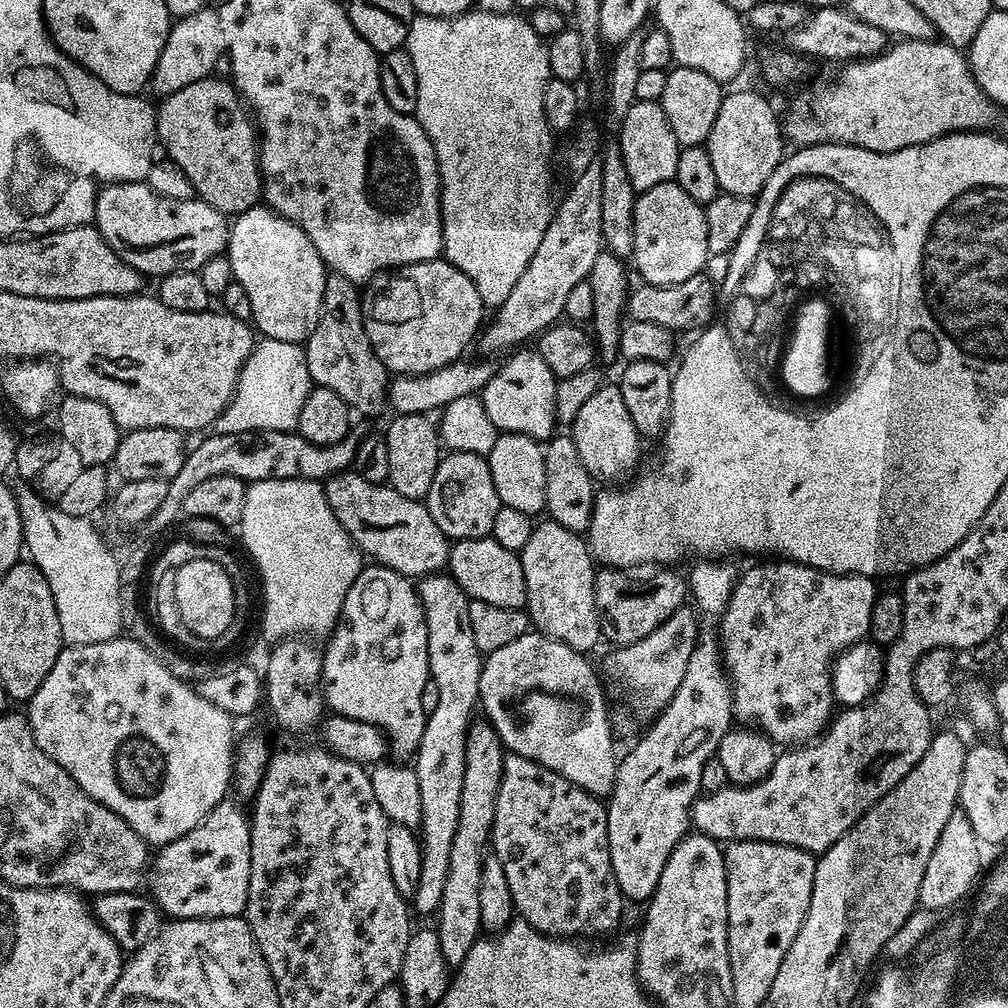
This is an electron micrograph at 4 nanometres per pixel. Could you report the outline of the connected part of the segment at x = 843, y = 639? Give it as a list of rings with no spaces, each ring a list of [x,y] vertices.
[[[787,558],[775,561],[777,564],[756,564],[739,573],[736,585],[732,588],[732,596],[728,599],[722,615],[719,617],[720,636],[718,647],[722,653],[722,664],[732,687],[732,714],[741,725],[759,729],[771,741],[780,746],[799,746],[813,738],[828,727],[834,715],[834,697],[832,694],[832,673],[830,665],[844,649],[852,644],[859,644],[869,635],[872,607],[876,604],[877,581],[871,576],[849,576],[839,572],[823,572],[820,568],[811,568],[804,563],[796,564]]]

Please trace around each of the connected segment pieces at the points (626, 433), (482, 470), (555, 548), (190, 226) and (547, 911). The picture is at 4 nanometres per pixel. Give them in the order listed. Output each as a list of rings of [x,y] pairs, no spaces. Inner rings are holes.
[[[601,383],[600,388],[594,390],[594,394],[590,394],[590,399],[582,405],[582,410],[578,410],[578,418],[574,418],[574,422],[570,425],[570,435],[574,446],[578,446],[578,458],[582,458],[582,466],[586,466],[586,470],[597,481],[619,481],[616,479],[619,476],[626,475],[635,466],[636,459],[640,456],[642,437],[636,431],[634,422],[630,422],[630,414],[626,410],[626,402],[622,402],[622,394],[615,383]]]
[[[449,451],[441,459],[426,497],[430,518],[453,541],[491,537],[494,514],[502,507],[487,459],[478,454]]]
[[[544,518],[541,524],[539,521],[533,527],[518,555],[528,591],[526,611],[535,631],[570,646],[576,652],[591,653],[591,648],[601,643],[602,633],[594,598],[598,568],[585,537],[566,530],[566,526],[558,526],[551,518]]]
[[[146,182],[106,184],[94,196],[94,227],[104,241],[134,270],[145,277],[159,278],[167,272],[198,270],[208,260],[221,255],[228,246],[229,221],[225,213],[199,198],[175,200],[162,198]]]
[[[505,755],[500,785],[496,795],[494,806],[494,822],[492,823],[492,835],[490,848],[494,853],[494,859],[502,862],[502,874],[505,875],[506,886],[510,888],[510,898],[515,915],[524,920],[534,930],[538,930],[543,936],[558,936],[561,938],[581,938],[580,936],[604,936],[612,932],[620,924],[620,915],[626,905],[625,896],[620,893],[618,882],[614,878],[614,866],[610,862],[610,850],[608,849],[608,809],[597,797],[590,795],[586,790],[574,786],[562,774],[554,774],[546,766],[542,766],[533,760],[527,760],[521,756]]]

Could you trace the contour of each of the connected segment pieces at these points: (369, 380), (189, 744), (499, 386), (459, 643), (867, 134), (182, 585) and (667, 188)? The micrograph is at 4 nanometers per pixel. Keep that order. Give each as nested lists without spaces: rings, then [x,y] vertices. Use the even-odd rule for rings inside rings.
[[[329,275],[324,282],[320,317],[308,335],[302,351],[308,367],[308,379],[313,385],[334,390],[349,409],[376,412],[386,404],[390,373],[372,352],[372,344],[364,333],[361,297],[356,297],[357,285],[344,276]]]
[[[113,638],[93,644],[73,644],[61,647],[54,666],[46,674],[42,686],[38,686],[38,690],[31,700],[27,701],[26,708],[28,708],[26,709],[28,725],[32,728],[32,736],[36,739],[39,748],[51,760],[58,762],[58,766],[62,766],[68,771],[72,781],[87,796],[94,798],[99,804],[121,816],[143,840],[148,841],[149,845],[163,846],[172,840],[179,840],[187,836],[190,829],[195,828],[206,814],[211,813],[221,803],[220,795],[226,790],[229,791],[232,783],[232,761],[234,759],[233,717],[228,716],[222,710],[218,710],[218,706],[210,706],[210,702],[206,702],[206,698],[199,696],[191,683],[176,677],[174,672],[171,672],[162,661],[156,658],[154,654],[148,653],[134,639],[119,640],[119,638]],[[139,734],[144,736],[144,742],[140,742],[140,746],[142,746],[140,753],[138,754],[136,750],[124,752],[124,740],[130,740],[130,748],[132,748],[132,744],[136,746]]]
[[[516,350],[511,353],[513,355],[509,358],[508,361],[503,365],[502,363],[497,367],[495,374],[489,378],[488,383],[484,385],[482,389],[482,399],[485,406],[486,414],[489,415],[490,421],[493,422],[494,426],[499,429],[501,433],[506,432],[517,432],[518,434],[522,434],[523,436],[529,436],[530,438],[534,438],[535,440],[544,442],[549,439],[553,435],[552,428],[555,429],[557,427],[556,422],[556,382],[558,377],[552,373],[550,370],[550,366],[546,366],[546,362],[542,362],[542,358],[540,357],[539,351],[532,350],[532,352],[520,352],[524,350]]]
[[[433,574],[419,581],[418,595],[424,607],[424,621],[428,627],[428,675],[431,687],[436,687],[436,705],[431,705],[427,713],[420,745],[414,753],[414,767],[418,778],[418,798],[422,802],[420,811],[419,839],[422,841],[422,859],[420,862],[421,877],[447,877],[450,866],[450,850],[454,846],[454,834],[458,830],[460,803],[462,802],[462,786],[466,774],[466,733],[474,719],[472,707],[475,709],[480,694],[480,666],[482,654],[478,646],[474,646],[474,636],[468,625],[468,601],[464,591],[448,574]]]
[[[935,39],[931,40],[900,40],[891,48],[885,47],[882,52],[876,56],[868,59],[854,60],[843,65],[844,68],[837,74],[833,80],[828,80],[825,84],[820,85],[814,89],[811,96],[796,100],[788,108],[788,113],[782,116],[782,132],[789,141],[793,140],[796,146],[822,144],[822,143],[840,143],[840,144],[854,144],[866,150],[876,152],[894,152],[909,148],[915,144],[929,144],[932,140],[939,140],[942,136],[947,136],[954,132],[975,132],[977,130],[988,130],[992,123],[999,118],[1001,109],[998,107],[996,101],[990,99],[984,93],[980,83],[972,76],[972,69],[966,59],[965,53],[959,48],[952,47],[947,42],[937,42]]]
[[[191,560],[175,569],[171,580],[172,596],[176,599],[174,607],[187,630],[209,642],[216,642],[220,636],[227,634],[238,613],[232,583],[218,562]]]
[[[675,182],[659,184],[650,190],[639,193],[636,197],[636,209],[630,214],[632,220],[632,260],[640,271],[639,279],[646,284],[670,286],[686,282],[686,278],[699,276],[708,261],[709,251],[706,242],[706,222],[704,208],[682,186]]]

